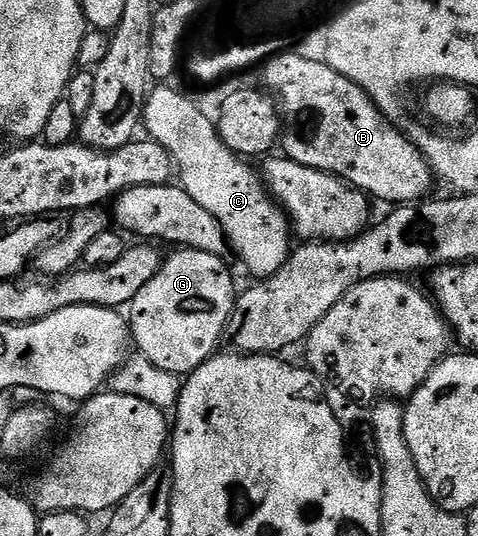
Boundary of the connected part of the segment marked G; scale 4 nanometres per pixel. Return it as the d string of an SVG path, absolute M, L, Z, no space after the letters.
M180 248L171 258L160 264L157 275L137 291L130 303L129 337L138 352L154 367L178 375L189 375L197 367L201 367L211 357L216 356L225 337L227 320L235 306L237 288L231 273L226 269L224 258L214 257L205 251Z

